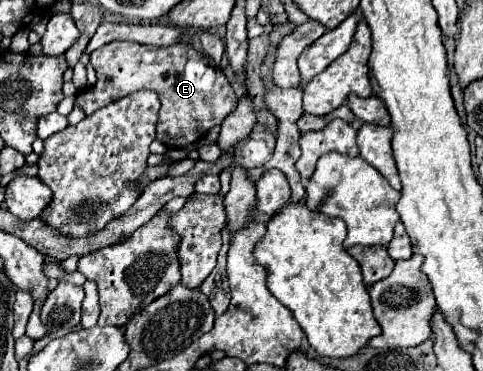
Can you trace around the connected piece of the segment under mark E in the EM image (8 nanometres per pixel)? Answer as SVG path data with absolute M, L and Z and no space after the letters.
M111 41L91 53L91 65L97 71L97 83L77 93L75 105L81 107L85 115L91 115L129 93L153 89L161 101L157 139L169 149L179 149L203 139L211 127L221 125L237 103L229 81L219 77L219 71L201 53L181 41L163 49L129 41Z

